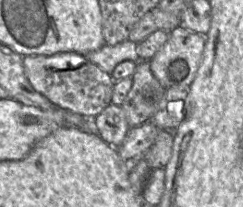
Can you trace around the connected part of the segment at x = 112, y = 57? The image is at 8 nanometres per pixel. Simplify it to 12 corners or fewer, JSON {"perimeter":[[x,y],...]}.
{"perimeter":[[105,43],[85,58],[109,75],[125,60],[140,61],[137,44]]}

